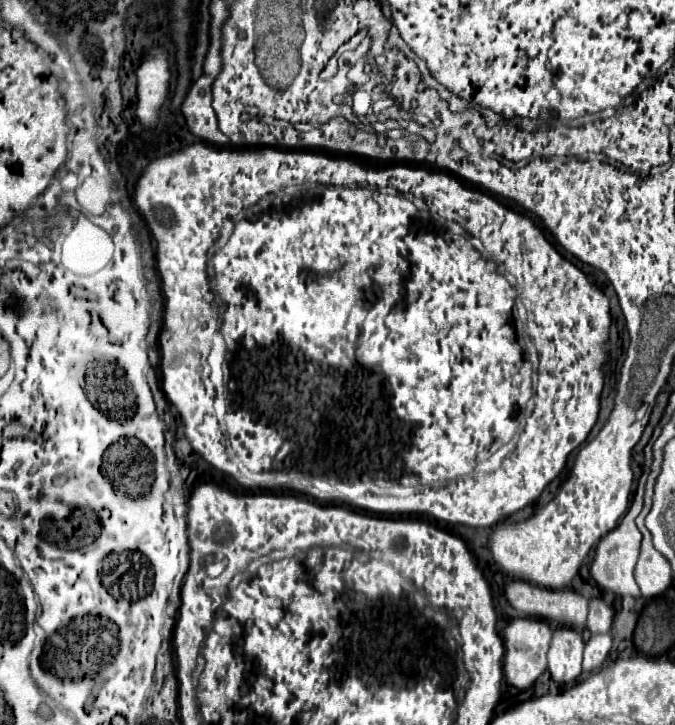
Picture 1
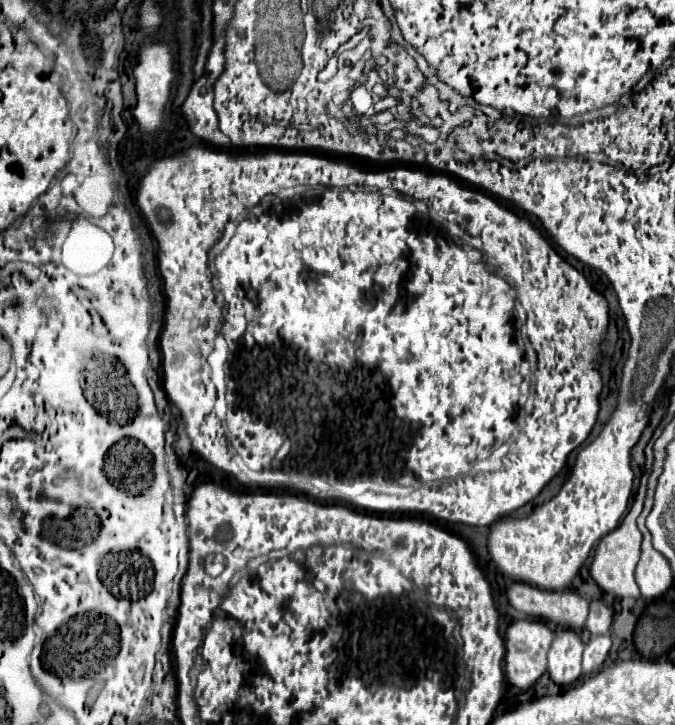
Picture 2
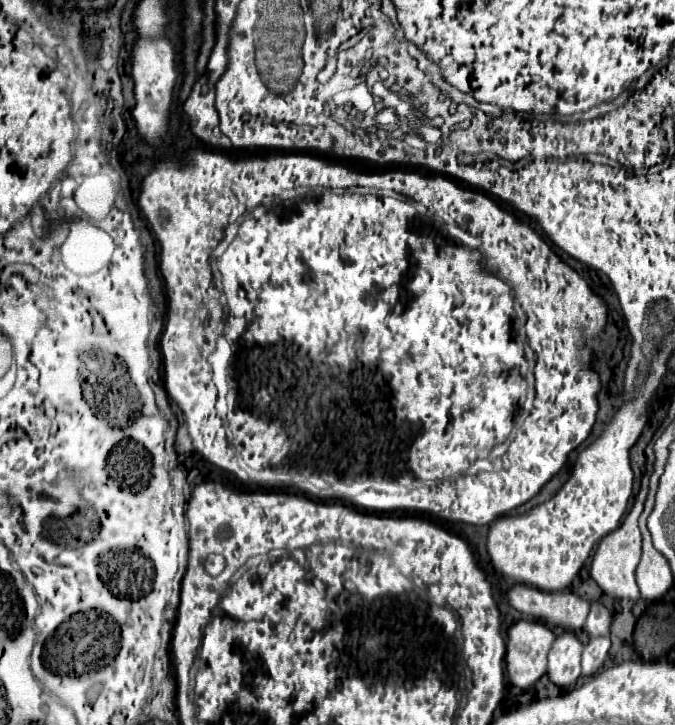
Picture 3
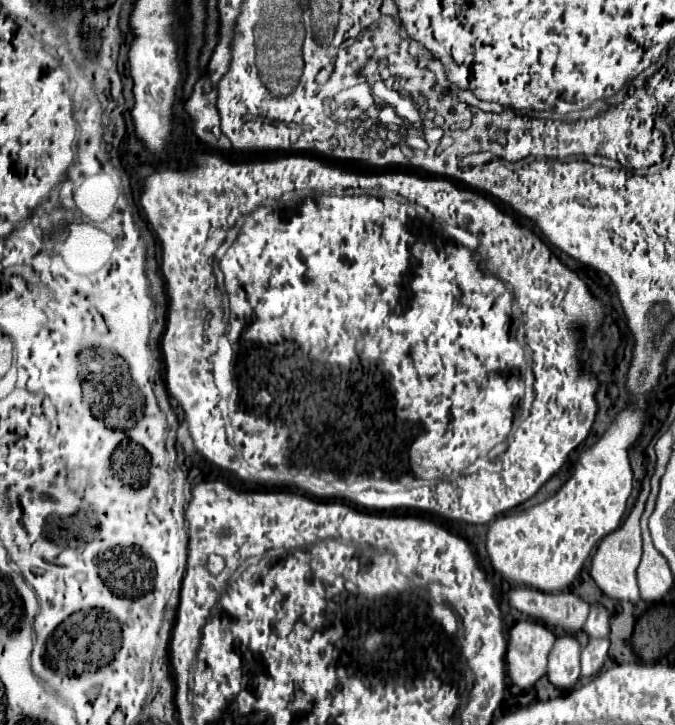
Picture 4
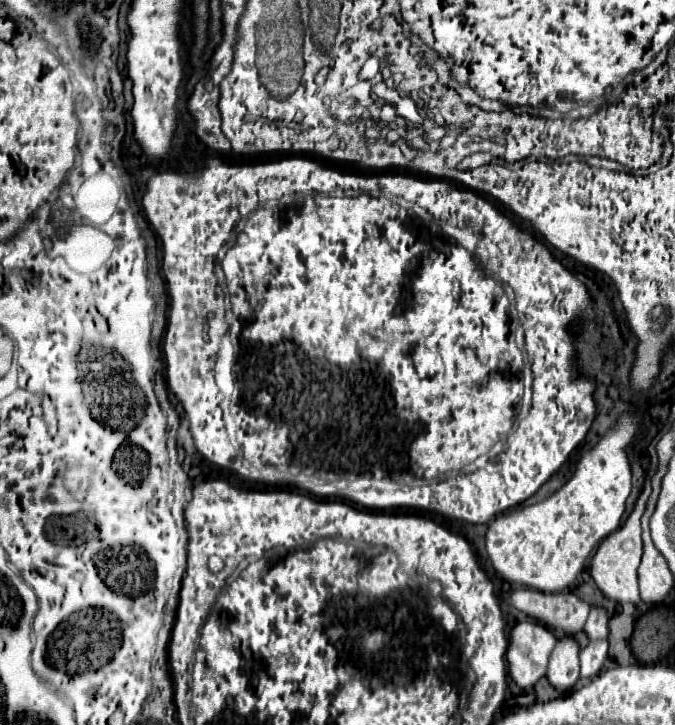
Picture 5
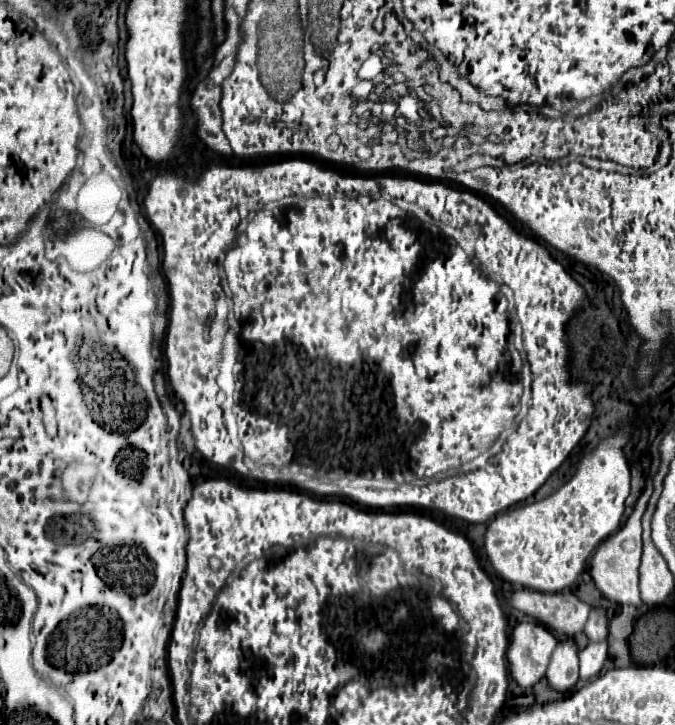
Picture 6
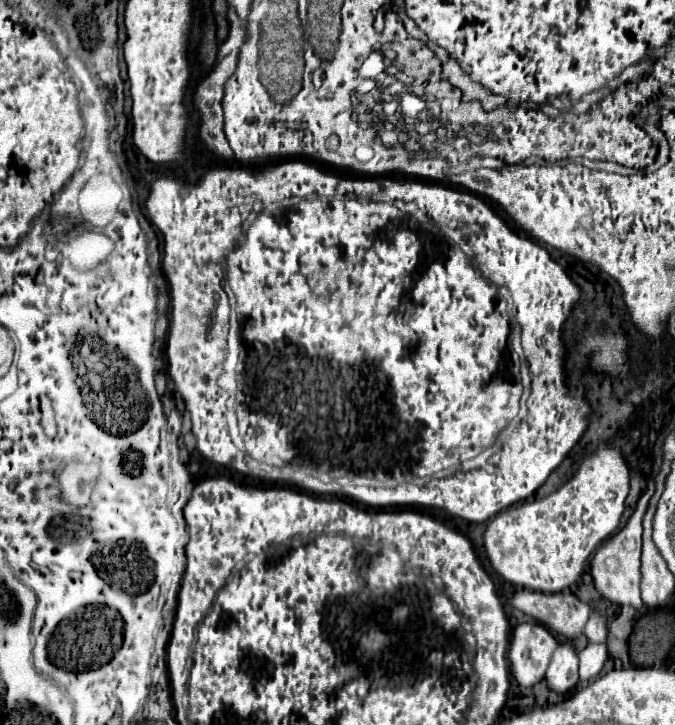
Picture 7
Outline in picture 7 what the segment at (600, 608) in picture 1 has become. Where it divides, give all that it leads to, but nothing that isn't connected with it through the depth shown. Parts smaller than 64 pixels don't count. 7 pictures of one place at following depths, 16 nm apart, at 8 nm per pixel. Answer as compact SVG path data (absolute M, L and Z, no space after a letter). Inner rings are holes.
M592 610L588 622L586 622L586 628L584 628L584 634L588 636L590 642L600 642L600 640L606 640L608 636L608 626L606 626L606 618L602 612L598 610Z

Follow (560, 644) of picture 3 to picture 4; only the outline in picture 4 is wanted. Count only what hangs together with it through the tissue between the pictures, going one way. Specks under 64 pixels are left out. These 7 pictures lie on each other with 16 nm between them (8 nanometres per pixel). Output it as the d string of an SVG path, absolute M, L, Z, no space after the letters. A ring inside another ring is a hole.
M574 634L556 638L548 656L548 678L558 688L570 688L580 678L580 652L582 646Z

